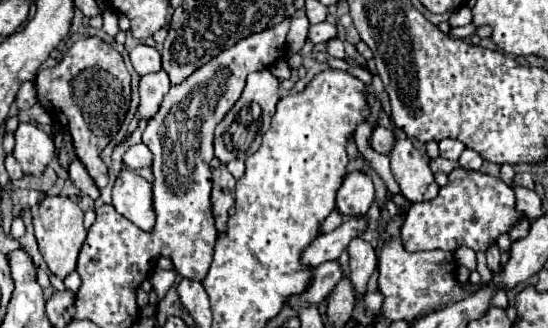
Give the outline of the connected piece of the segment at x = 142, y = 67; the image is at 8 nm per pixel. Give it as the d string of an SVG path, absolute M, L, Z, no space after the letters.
M138 44L136 48L130 50L130 60L132 60L132 66L134 70L144 76L144 74L150 74L150 72L158 72L162 68L160 64L160 52L152 46L146 46L146 44Z

